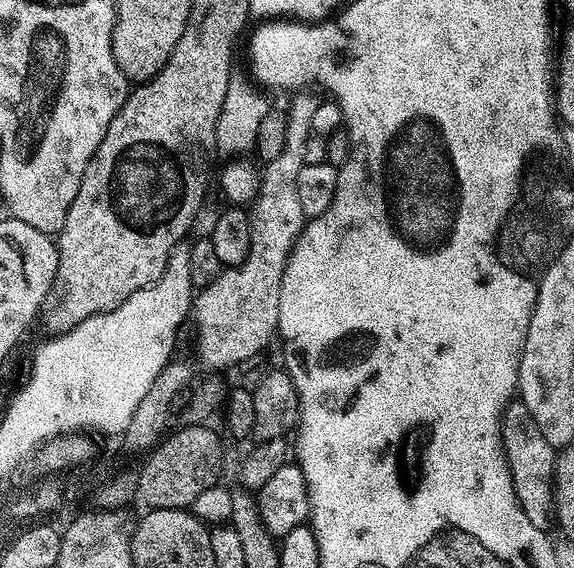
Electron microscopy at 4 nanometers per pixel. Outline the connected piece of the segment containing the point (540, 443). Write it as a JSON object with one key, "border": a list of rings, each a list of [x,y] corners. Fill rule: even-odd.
{"border":[[[520,400],[510,401],[502,411],[501,440],[512,474],[518,506],[536,528],[546,530],[553,515],[553,480],[556,448],[541,435],[528,408]]]}

